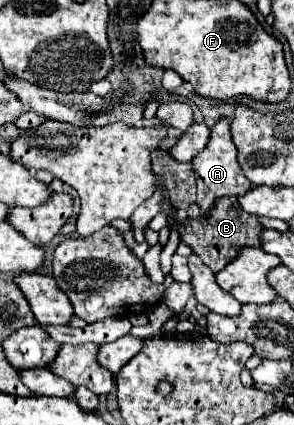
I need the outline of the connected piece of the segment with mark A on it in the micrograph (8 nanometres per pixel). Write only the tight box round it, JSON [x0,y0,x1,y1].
[191,119,251,215]

